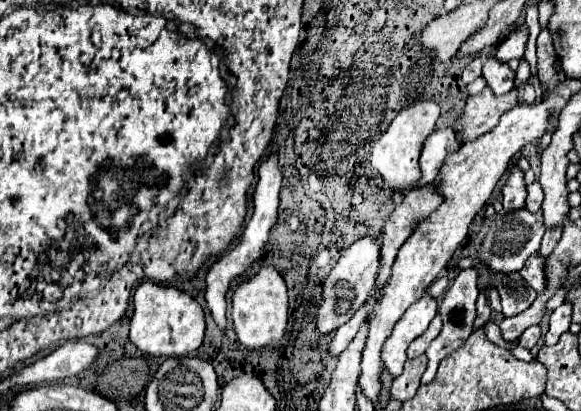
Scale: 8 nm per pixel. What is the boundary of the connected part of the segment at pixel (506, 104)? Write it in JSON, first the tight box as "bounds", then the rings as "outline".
{"bounds":[453,87,517,141],"outline":[[[485,87],[479,95],[467,97],[465,107],[461,109],[459,119],[453,123],[455,133],[459,133],[459,141],[473,141],[487,131],[491,131],[499,117],[517,105],[517,91],[511,91],[503,97],[495,97],[489,87]]]}

